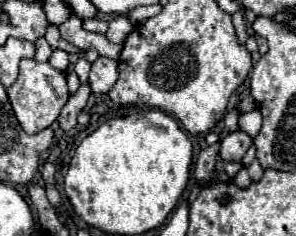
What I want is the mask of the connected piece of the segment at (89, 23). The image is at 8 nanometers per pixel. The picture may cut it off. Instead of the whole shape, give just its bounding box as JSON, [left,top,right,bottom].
[82,19,108,33]

